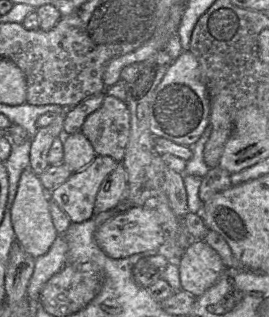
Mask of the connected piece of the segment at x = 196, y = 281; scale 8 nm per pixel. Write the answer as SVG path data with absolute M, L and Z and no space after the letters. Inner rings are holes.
M193 240L179 264L181 290L198 297L216 283L225 268L216 250L204 240Z

